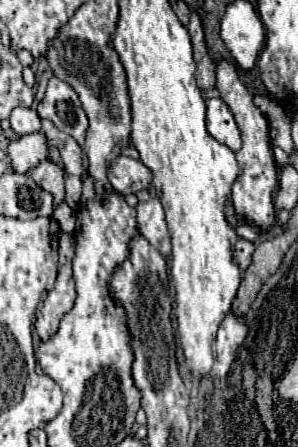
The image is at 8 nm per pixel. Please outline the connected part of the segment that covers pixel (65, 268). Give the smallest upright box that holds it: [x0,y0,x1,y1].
[36,233,76,341]

